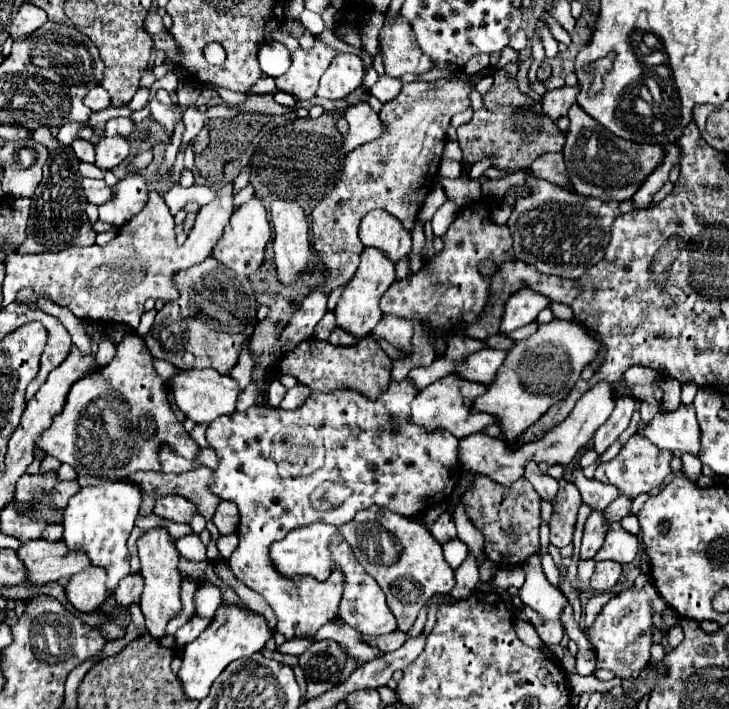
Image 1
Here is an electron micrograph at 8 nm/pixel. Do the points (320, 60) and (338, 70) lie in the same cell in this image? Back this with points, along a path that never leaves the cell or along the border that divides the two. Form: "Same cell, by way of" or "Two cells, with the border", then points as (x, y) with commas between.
Two cells, with the border (315, 95), (322, 74), (328, 69), (328, 66), (334, 61), (339, 52)

